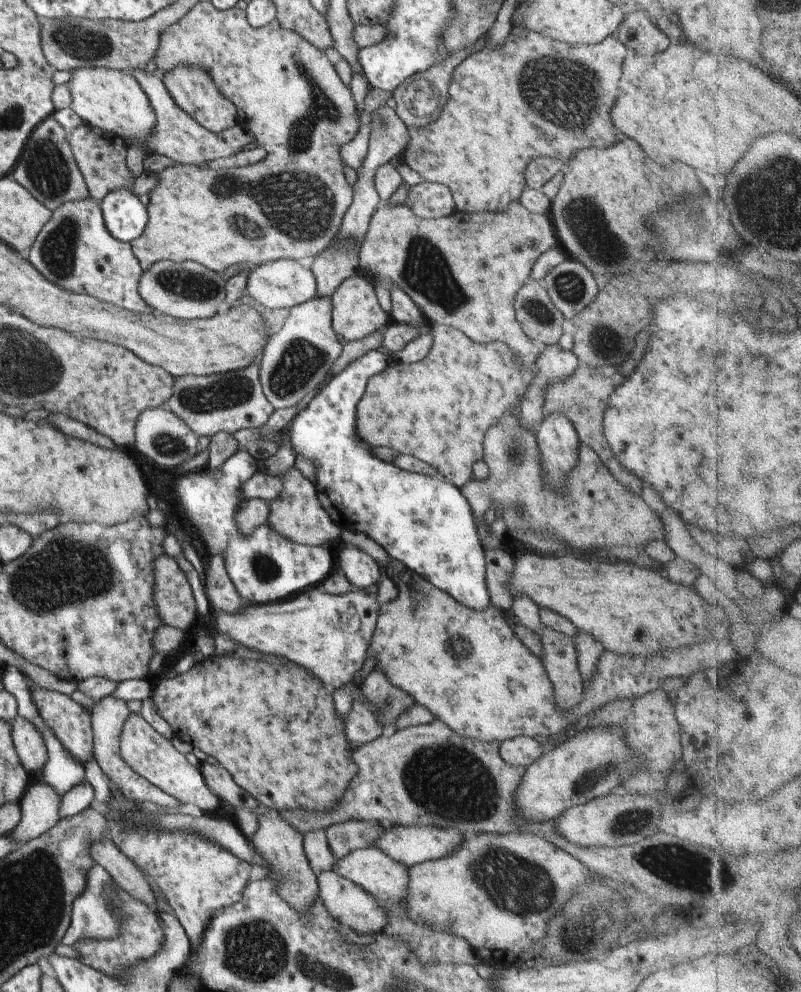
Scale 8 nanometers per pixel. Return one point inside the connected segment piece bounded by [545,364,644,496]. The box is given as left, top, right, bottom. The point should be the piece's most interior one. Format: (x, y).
(583, 398)

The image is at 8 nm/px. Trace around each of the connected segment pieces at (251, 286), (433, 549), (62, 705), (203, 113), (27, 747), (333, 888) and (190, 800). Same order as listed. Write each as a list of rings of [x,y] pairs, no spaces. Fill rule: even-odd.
[[[279,259],[249,270],[245,291],[253,302],[256,301],[269,310],[291,310],[317,296],[317,283],[311,270],[304,268],[295,259]]]
[[[377,349],[369,351],[365,356],[357,359],[353,364],[350,364],[343,372],[340,372],[336,377],[333,377],[325,388],[320,391],[312,401],[306,406],[303,412],[300,412],[298,416],[293,418],[292,427],[290,428],[290,438],[292,438],[292,444],[296,450],[297,455],[302,454],[306,458],[315,460],[318,462],[318,478],[316,480],[316,488],[318,490],[318,499],[321,506],[331,517],[331,520],[342,530],[353,531],[356,533],[363,533],[371,540],[374,540],[391,558],[401,560],[408,570],[418,573],[418,575],[424,577],[426,581],[429,581],[435,588],[438,588],[441,592],[446,592],[455,602],[458,602],[461,606],[471,609],[472,611],[482,613],[486,611],[493,604],[488,594],[488,588],[486,585],[486,562],[484,558],[484,546],[481,544],[480,535],[478,534],[478,528],[476,526],[476,519],[472,513],[471,507],[468,505],[466,498],[460,493],[460,489],[452,485],[450,482],[445,481],[436,475],[424,475],[419,473],[412,473],[404,471],[393,463],[382,462],[372,454],[370,448],[362,446],[357,443],[360,438],[356,435],[356,410],[360,400],[366,393],[368,380],[377,374],[384,373],[384,370],[390,366],[391,359],[378,352]]]
[[[29,678],[27,682],[30,684],[31,698],[47,729],[52,730],[60,745],[86,768],[86,764],[94,755],[91,714],[82,705],[75,702],[72,696],[60,694],[60,692],[52,692],[52,690],[44,690],[44,688],[40,688]]]
[[[177,67],[170,73],[164,73],[162,80],[178,107],[190,114],[205,130],[219,134],[237,125],[235,122],[236,108],[218,93],[210,76],[207,76],[203,69],[199,67]]]
[[[19,715],[11,724],[11,738],[21,766],[31,775],[40,772],[47,760],[47,749],[39,729]]]
[[[332,870],[317,874],[317,886],[328,913],[353,932],[372,934],[382,931],[389,924],[387,910],[370,892]]]
[[[134,710],[123,725],[119,737],[119,756],[131,770],[173,797],[179,804],[193,804],[202,812],[210,810],[211,813],[220,804],[220,800],[209,792],[199,768],[189,764],[182,752],[178,752],[169,740],[158,734]]]

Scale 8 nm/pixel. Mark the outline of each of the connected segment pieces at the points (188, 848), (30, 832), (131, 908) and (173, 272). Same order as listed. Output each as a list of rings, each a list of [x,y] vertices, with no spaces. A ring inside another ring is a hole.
[[[108,776],[105,777],[112,792],[112,800],[103,806],[107,816],[108,835],[118,846],[118,850],[121,850],[128,860],[132,860],[150,878],[150,884],[154,884],[160,890],[160,894],[164,894],[191,942],[191,952],[196,955],[200,949],[201,934],[214,916],[214,912],[226,908],[236,900],[242,900],[244,888],[250,882],[252,866],[238,860],[224,848],[192,834],[182,834],[182,832],[170,834],[167,831],[152,832],[150,828],[128,828],[126,822],[122,820],[122,814],[147,810],[138,808],[134,802],[130,802],[114,786],[114,782],[110,782]],[[122,802],[128,803],[131,808],[122,808]]]
[[[40,782],[28,784],[19,802],[22,818],[11,832],[18,846],[42,836],[46,830],[58,824],[60,802],[62,796],[54,788]]]
[[[114,882],[114,890],[118,890],[118,894],[112,900],[112,904],[116,904],[116,914],[120,916],[120,924],[122,924],[120,930],[118,930],[118,936],[108,938],[108,940],[78,940],[76,944],[72,945],[78,950],[80,960],[86,966],[92,966],[106,976],[122,976],[126,970],[130,970],[138,962],[150,960],[152,956],[156,956],[162,950],[165,942],[162,924],[156,918],[158,912],[148,910],[146,904],[134,900],[130,894],[120,890],[116,886],[116,882]]]
[[[162,260],[143,272],[138,284],[142,301],[158,313],[176,319],[206,319],[215,316],[222,300],[226,299],[225,280],[195,261],[176,263]]]

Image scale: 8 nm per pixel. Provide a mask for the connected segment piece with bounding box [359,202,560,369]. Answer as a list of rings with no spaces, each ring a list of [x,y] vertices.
[[[405,202],[401,206],[383,204],[376,210],[361,246],[360,270],[391,278],[424,312],[431,325],[446,324],[479,344],[503,343],[517,357],[522,369],[530,369],[542,350],[518,325],[514,304],[519,289],[531,278],[538,258],[560,245],[547,216],[529,212],[520,202],[511,203],[501,212],[455,212],[436,219],[418,217],[410,208]]]

